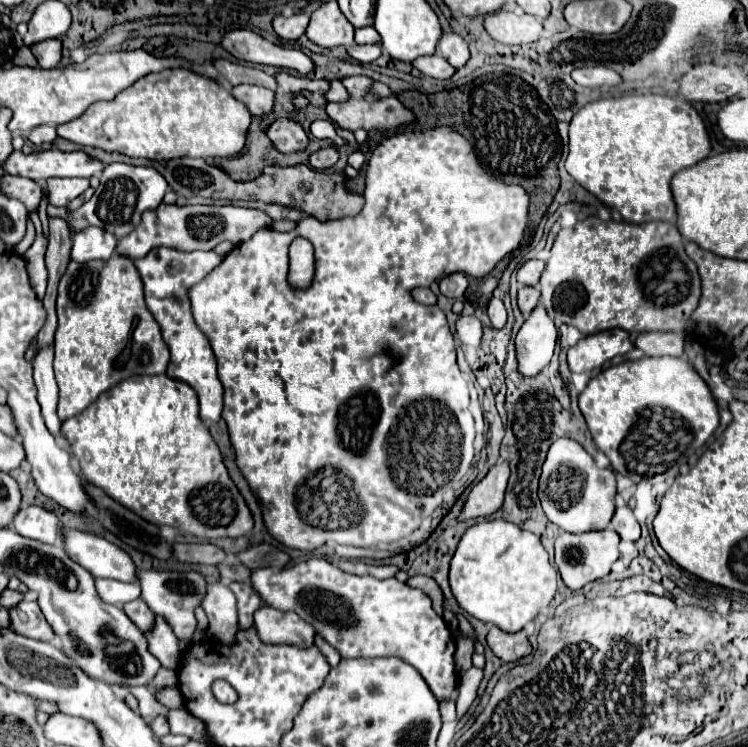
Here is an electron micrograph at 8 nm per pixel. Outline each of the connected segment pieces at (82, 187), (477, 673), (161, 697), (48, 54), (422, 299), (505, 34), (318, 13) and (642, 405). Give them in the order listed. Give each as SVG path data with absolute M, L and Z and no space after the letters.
M64 177L64 179L48 179L48 191L50 191L50 205L64 207L78 195L82 195L88 189L88 179L76 179L76 177Z
M470 667L468 671L462 673L460 677L460 685L458 685L458 701L456 701L456 715L458 719L462 719L466 715L466 711L470 709L470 705L474 703L476 695L478 695L478 687L482 681L482 669L478 667Z
M170 687L170 689L162 689L160 693L158 693L158 701L162 703L162 705L166 705L166 707L170 707L170 709L178 709L178 707L182 707L182 695L180 695L180 691L176 689L176 687Z
M44 39L36 45L30 45L34 57L38 59L38 65L42 69L54 69L60 65L62 59L62 43L60 39Z
M416 287L410 291L410 295L414 301L418 301L422 305L434 305L436 303L436 295L428 287Z
M498 11L486 15L484 27L488 35L506 45L522 45L538 41L542 35L542 23L534 15L516 15L510 11Z
M336 1L324 3L310 15L304 35L320 47L346 47L354 43L354 27L348 23L348 19L344 19Z
M682 357L624 361L592 377L578 401L596 447L608 455L614 471L634 483L656 475L676 477L680 465L688 463L718 427L718 405L710 387Z

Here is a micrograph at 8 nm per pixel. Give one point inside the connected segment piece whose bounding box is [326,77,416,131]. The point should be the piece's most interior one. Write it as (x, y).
(359, 111)

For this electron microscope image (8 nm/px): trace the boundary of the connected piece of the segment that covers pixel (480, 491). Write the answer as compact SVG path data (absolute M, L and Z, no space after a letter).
M508 461L490 467L488 475L470 491L468 501L458 519L478 519L496 513L504 503L508 477L510 477Z

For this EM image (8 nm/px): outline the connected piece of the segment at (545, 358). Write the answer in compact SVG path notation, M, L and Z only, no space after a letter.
M538 305L516 335L516 353L522 375L538 375L552 359L556 345L556 327L546 309Z

